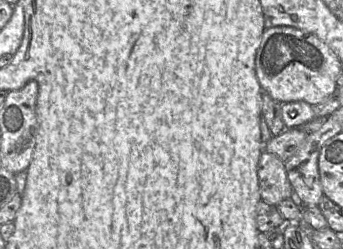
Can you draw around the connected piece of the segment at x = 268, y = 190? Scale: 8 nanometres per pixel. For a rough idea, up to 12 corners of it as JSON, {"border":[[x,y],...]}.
{"border":[[266,150],[257,172],[263,202],[294,196],[285,162]]}

